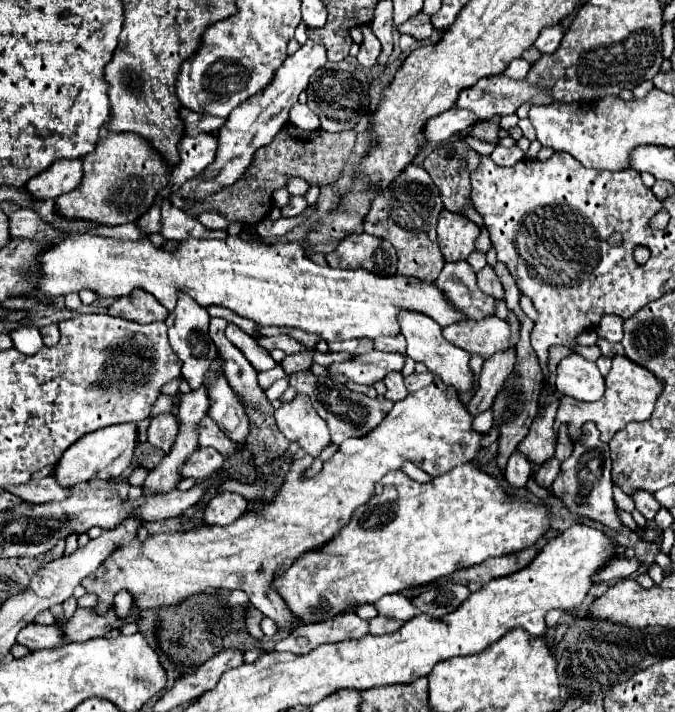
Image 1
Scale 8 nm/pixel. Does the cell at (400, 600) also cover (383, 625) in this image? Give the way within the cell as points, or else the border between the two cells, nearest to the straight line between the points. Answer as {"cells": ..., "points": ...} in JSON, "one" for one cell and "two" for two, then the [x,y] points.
{"cells":"two","points":[[379,614],[386,617],[399,619],[403,622]]}

